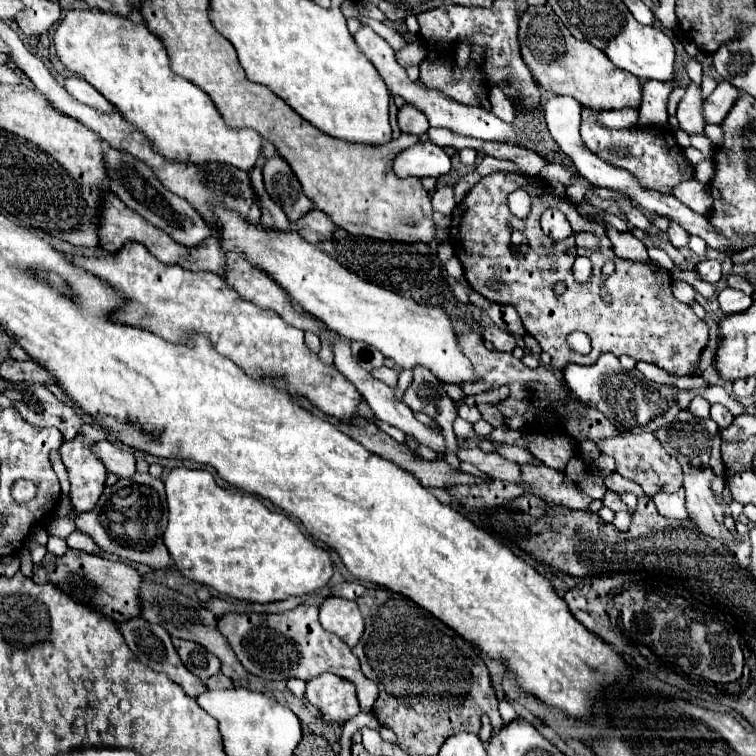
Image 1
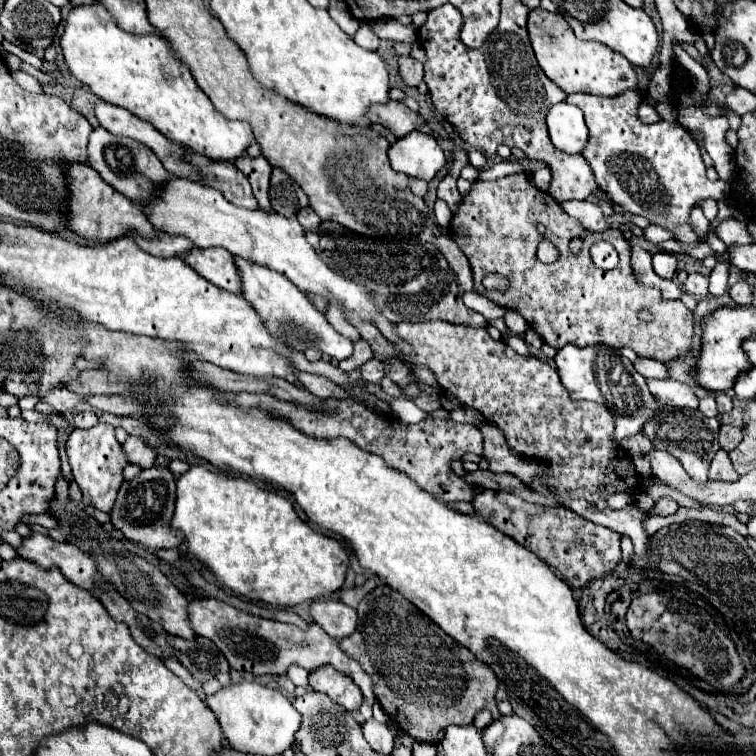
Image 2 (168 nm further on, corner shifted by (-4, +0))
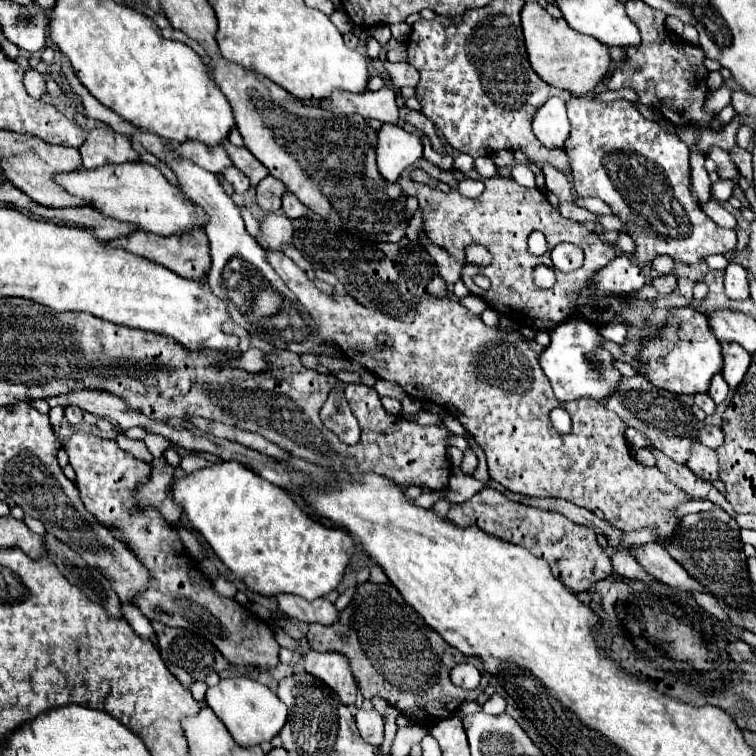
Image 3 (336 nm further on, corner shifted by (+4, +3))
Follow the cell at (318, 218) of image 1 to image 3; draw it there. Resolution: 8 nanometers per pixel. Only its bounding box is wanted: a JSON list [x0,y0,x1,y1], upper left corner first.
[282,191,308,219]

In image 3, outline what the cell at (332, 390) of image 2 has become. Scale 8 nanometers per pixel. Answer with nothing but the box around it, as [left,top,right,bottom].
[228,348,268,373]

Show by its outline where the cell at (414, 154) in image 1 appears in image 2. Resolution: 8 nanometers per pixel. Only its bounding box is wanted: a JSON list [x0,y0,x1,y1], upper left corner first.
[388,132,446,180]

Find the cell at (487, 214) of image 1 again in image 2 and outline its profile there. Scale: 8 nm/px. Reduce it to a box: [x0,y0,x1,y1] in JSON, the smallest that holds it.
[450,174,694,362]

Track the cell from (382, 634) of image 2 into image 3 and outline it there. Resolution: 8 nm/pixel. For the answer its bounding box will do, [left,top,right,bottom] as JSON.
[308,583,490,729]

